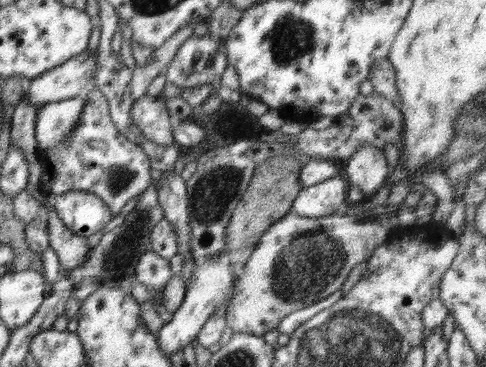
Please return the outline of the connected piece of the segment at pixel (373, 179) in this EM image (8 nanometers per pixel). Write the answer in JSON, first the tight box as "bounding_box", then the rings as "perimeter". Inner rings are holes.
{"bounding_box":[341,144,389,200],"perimeter":[[[372,144],[360,146],[341,165],[348,185],[356,186],[365,200],[378,192],[389,173],[383,150]]]}

